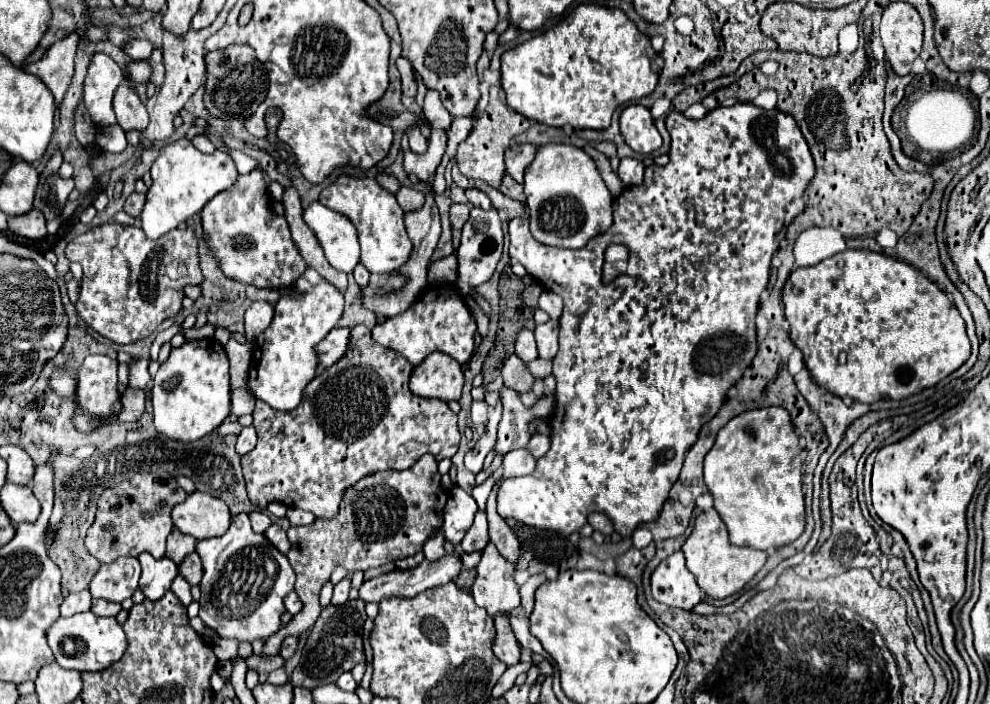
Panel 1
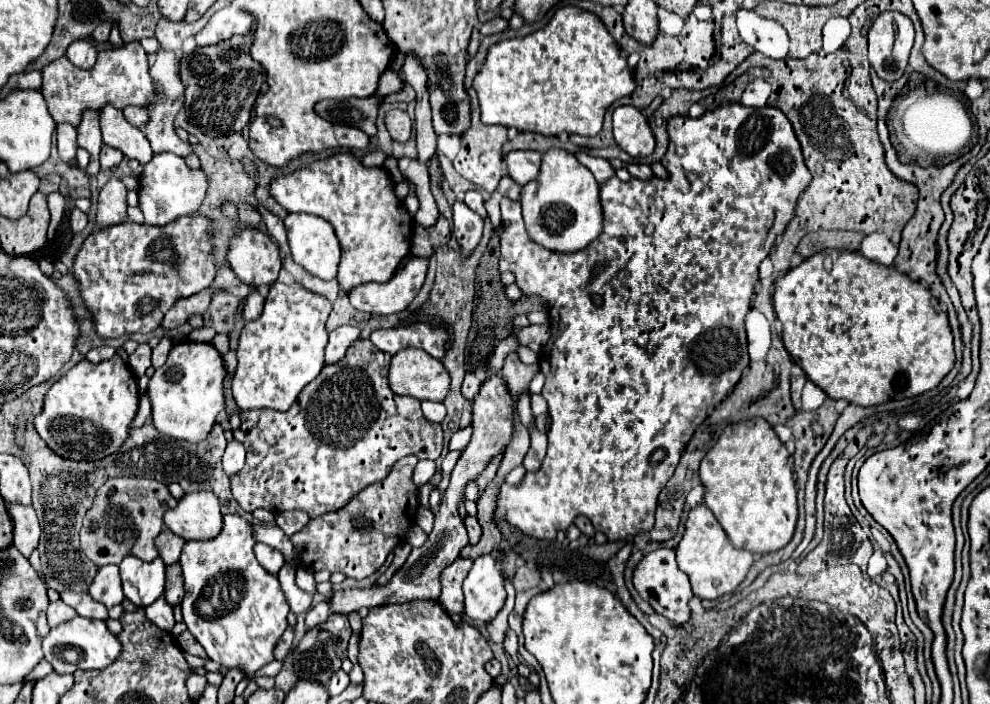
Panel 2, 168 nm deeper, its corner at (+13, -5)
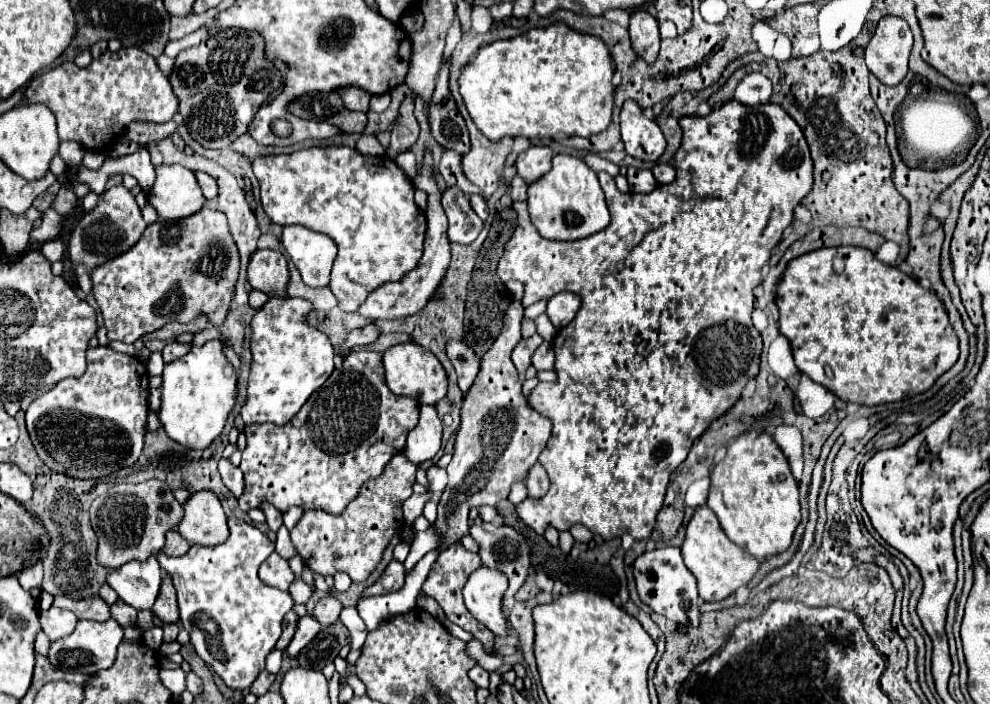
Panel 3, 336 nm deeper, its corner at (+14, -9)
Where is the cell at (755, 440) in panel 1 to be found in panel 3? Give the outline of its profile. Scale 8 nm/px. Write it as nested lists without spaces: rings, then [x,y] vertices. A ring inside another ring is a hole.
[[[751,430],[751,432],[741,434],[733,444],[729,444],[725,458],[721,462],[717,462],[711,472],[711,490],[709,490],[707,506],[719,518],[727,538],[733,544],[745,548],[751,556],[765,560],[765,558],[781,554],[789,548],[795,528],[801,522],[799,490],[797,490],[797,482],[789,470],[789,462],[783,456],[781,448],[777,446],[777,442],[773,440],[771,434],[767,434],[765,430]]]

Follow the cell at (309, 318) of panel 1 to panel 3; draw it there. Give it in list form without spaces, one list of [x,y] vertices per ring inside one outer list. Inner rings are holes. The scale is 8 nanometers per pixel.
[[[269,298],[269,302],[255,314],[251,322],[251,374],[247,384],[247,402],[241,408],[241,418],[245,424],[261,424],[271,422],[277,426],[287,424],[307,402],[307,398],[331,376],[333,372],[333,358],[335,350],[329,342],[329,338],[319,332],[317,328],[311,328],[305,324],[305,316],[311,310],[309,302],[303,298]]]

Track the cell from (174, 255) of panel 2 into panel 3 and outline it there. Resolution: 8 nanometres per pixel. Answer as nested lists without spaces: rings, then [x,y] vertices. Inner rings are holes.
[[[203,206],[199,212],[183,220],[159,220],[149,224],[145,236],[125,252],[125,256],[117,256],[117,260],[111,260],[91,272],[93,296],[101,308],[107,336],[109,340],[121,340],[125,344],[133,344],[137,338],[155,332],[169,322],[187,324],[201,314],[207,316],[211,326],[221,326],[233,300],[237,276],[239,250],[229,232],[227,216],[209,206]]]

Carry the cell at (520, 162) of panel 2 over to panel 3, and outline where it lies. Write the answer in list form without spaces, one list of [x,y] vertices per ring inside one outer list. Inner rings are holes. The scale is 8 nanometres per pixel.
[[[531,146],[527,152],[519,154],[519,158],[517,158],[517,172],[519,172],[519,176],[525,182],[533,184],[545,172],[549,172],[551,158],[553,158],[551,148],[547,148],[547,146]]]

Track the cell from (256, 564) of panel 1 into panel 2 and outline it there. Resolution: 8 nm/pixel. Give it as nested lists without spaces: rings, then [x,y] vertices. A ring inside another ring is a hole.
[[[226,514],[224,516],[224,528],[222,532],[206,542],[186,542],[180,566],[184,576],[184,588],[186,596],[182,600],[182,614],[188,630],[194,634],[194,638],[202,644],[208,658],[214,662],[224,664],[226,668],[242,668],[246,670],[246,680],[262,666],[274,660],[272,652],[278,644],[280,636],[286,630],[286,616],[288,616],[288,604],[284,600],[284,592],[278,584],[278,578],[270,572],[266,572],[260,562],[256,560],[252,548],[254,538],[250,530],[250,522],[244,520],[238,514]]]

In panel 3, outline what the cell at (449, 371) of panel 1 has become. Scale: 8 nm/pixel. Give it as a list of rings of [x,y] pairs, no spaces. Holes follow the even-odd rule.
[[[413,342],[391,346],[383,354],[383,366],[385,366],[385,376],[387,376],[387,386],[397,396],[409,396],[417,400],[419,404],[435,404],[447,392],[445,370],[441,368],[439,360],[423,346],[417,346]]]

